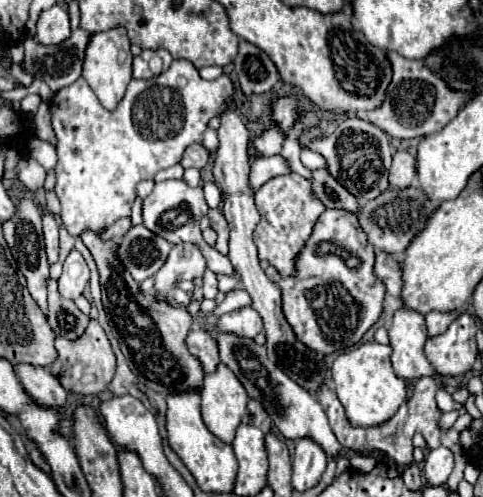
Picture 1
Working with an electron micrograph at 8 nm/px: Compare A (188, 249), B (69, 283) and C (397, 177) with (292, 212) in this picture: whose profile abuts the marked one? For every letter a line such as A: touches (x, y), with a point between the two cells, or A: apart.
A: apart
B: apart
C: apart

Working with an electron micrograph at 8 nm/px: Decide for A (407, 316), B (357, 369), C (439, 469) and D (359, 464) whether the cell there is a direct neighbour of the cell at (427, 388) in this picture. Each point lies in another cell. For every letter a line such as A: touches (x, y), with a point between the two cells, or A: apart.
A: touches (423, 376)
B: touches (360, 425)
C: touches (442, 446)
D: touches (365, 453)

